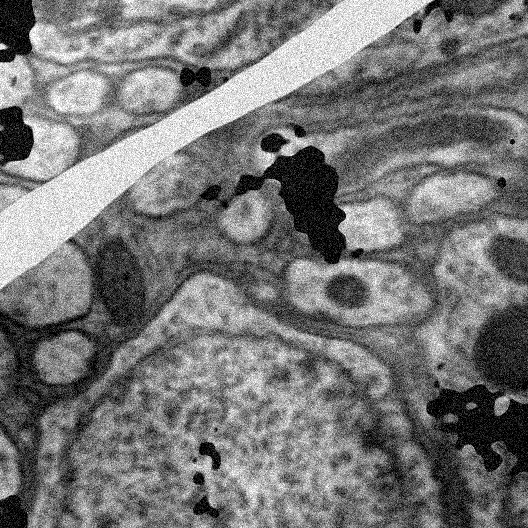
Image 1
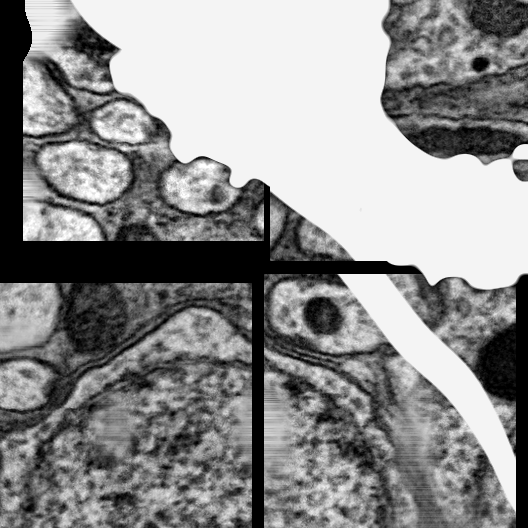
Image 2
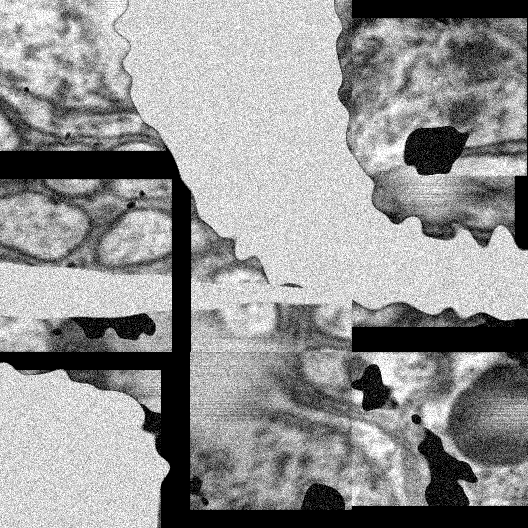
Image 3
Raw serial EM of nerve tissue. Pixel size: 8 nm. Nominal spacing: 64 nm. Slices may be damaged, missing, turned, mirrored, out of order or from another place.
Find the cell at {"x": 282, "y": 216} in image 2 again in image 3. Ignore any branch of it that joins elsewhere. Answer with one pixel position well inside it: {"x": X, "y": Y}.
{"x": 249, "y": 310}

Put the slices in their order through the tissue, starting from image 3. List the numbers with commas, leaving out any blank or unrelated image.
3, 1, 2

